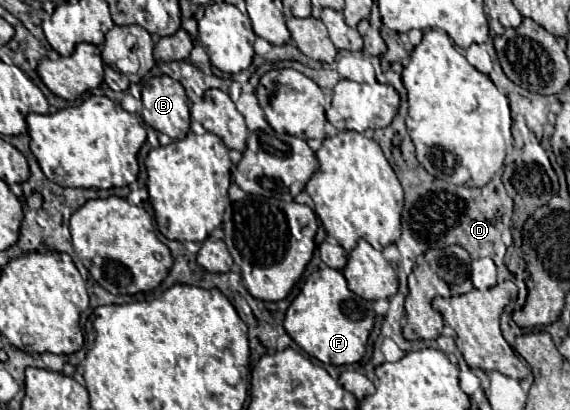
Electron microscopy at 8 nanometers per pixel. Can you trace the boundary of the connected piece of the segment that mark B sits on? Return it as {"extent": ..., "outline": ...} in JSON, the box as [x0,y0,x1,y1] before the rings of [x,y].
{"extent":[141,76,191,140],"outline":[[[157,76],[145,82],[141,118],[157,132],[167,134],[171,140],[181,140],[189,132],[191,116],[187,106],[187,94],[183,86],[169,78]]]}

